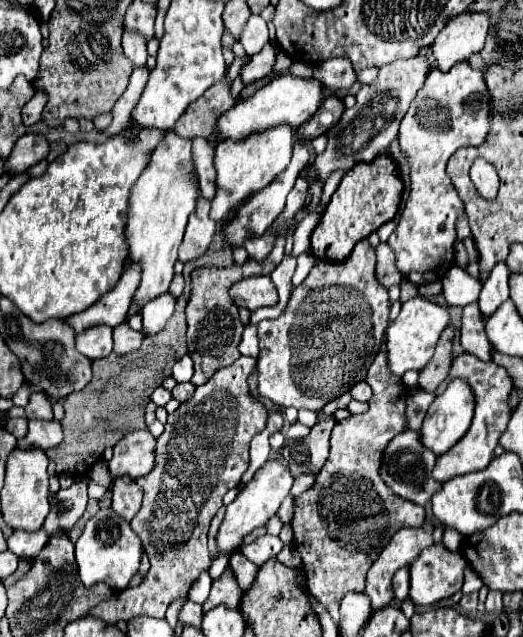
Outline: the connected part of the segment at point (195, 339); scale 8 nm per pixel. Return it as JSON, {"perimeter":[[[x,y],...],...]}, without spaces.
{"perimeter":[[[277,239],[277,245],[273,253],[263,261],[257,263],[251,257],[243,265],[233,265],[233,267],[199,267],[191,273],[191,297],[187,303],[187,347],[189,355],[195,363],[195,375],[191,377],[193,385],[203,385],[217,369],[231,365],[241,353],[237,349],[243,333],[243,323],[239,321],[239,311],[235,303],[229,297],[229,287],[249,275],[269,275],[283,259],[283,249],[285,241]]]}

